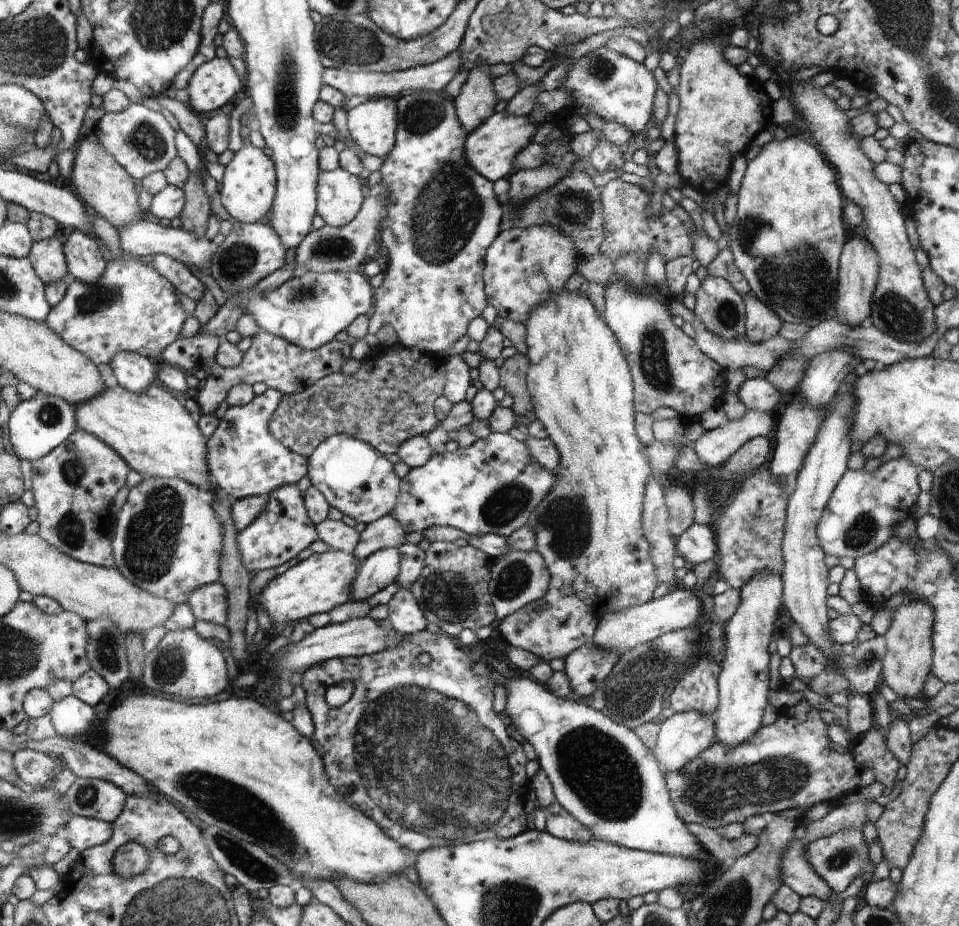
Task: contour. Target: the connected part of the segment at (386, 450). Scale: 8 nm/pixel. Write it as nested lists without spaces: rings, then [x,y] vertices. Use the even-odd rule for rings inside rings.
[[[401,343],[391,347],[378,345],[365,356],[354,374],[330,373],[300,392],[283,393],[278,410],[271,416],[272,436],[303,457],[312,455],[323,440],[334,435],[357,438],[371,444],[384,456],[396,454],[408,439],[438,426],[434,400],[445,390],[446,360],[448,357]]]

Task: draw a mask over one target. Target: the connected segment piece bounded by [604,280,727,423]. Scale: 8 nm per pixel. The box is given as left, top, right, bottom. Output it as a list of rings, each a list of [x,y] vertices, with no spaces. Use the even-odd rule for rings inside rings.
[[[620,280],[604,289],[604,316],[618,337],[631,375],[635,377],[637,413],[650,415],[660,407],[668,407],[688,423],[721,404],[727,386],[726,371],[708,358],[693,338],[674,326],[662,302],[642,292],[630,291]]]

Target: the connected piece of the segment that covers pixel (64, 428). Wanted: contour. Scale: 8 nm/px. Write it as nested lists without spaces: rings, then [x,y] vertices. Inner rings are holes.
[[[42,395],[41,398],[32,397],[27,401],[20,401],[20,404],[11,410],[8,422],[8,438],[16,456],[31,462],[54,451],[76,430],[78,421],[75,419],[75,407],[62,397],[54,395]]]

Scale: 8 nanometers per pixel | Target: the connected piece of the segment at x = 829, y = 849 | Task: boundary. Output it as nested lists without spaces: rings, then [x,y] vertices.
[[[840,831],[812,841],[805,848],[805,857],[814,870],[826,881],[832,891],[841,894],[848,885],[860,876],[866,884],[873,878],[875,866],[868,856],[862,832]]]

